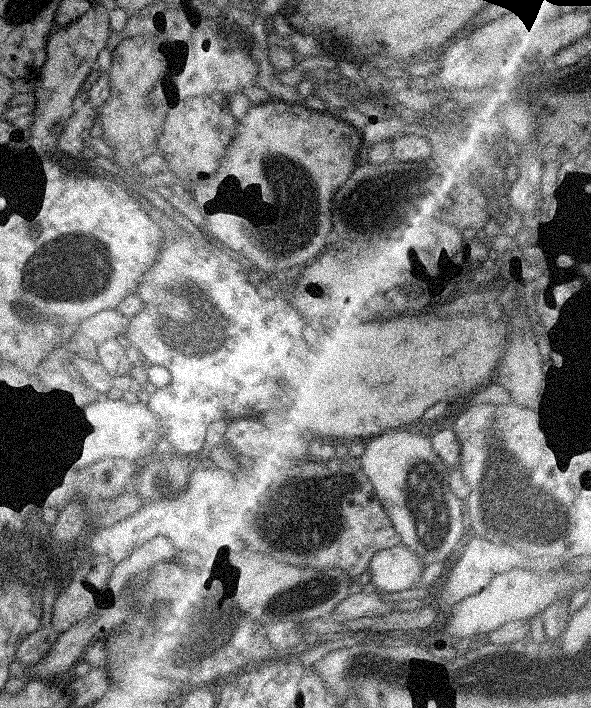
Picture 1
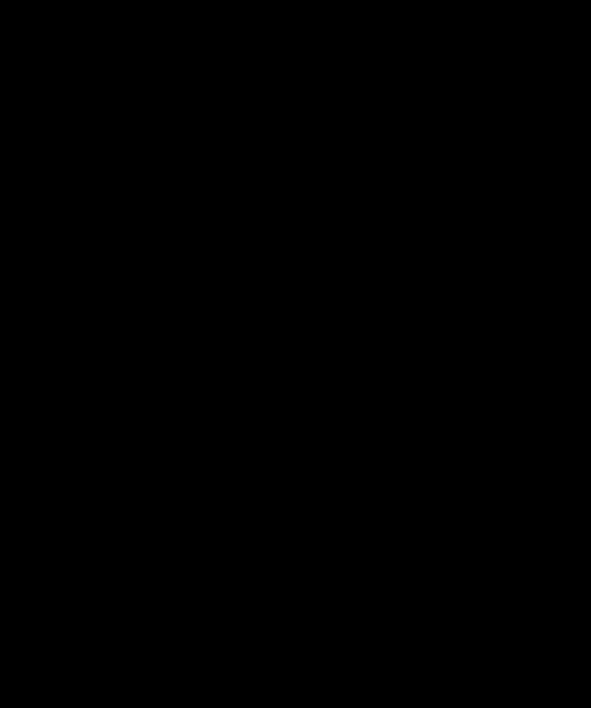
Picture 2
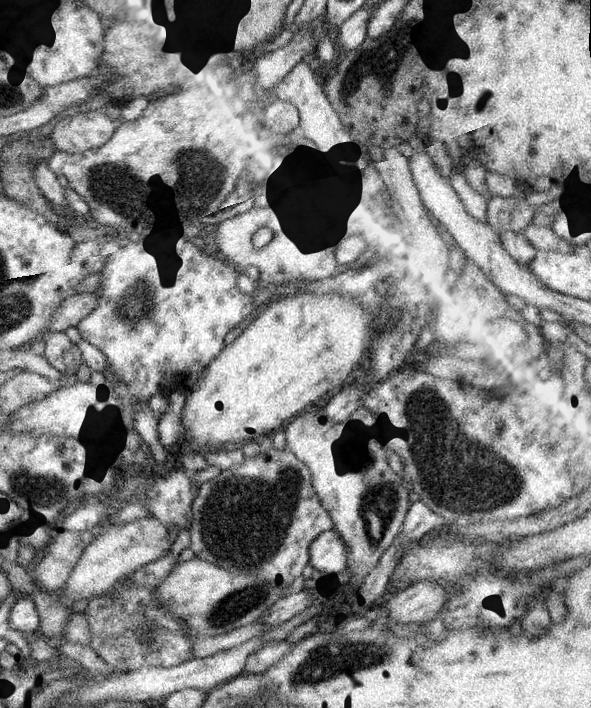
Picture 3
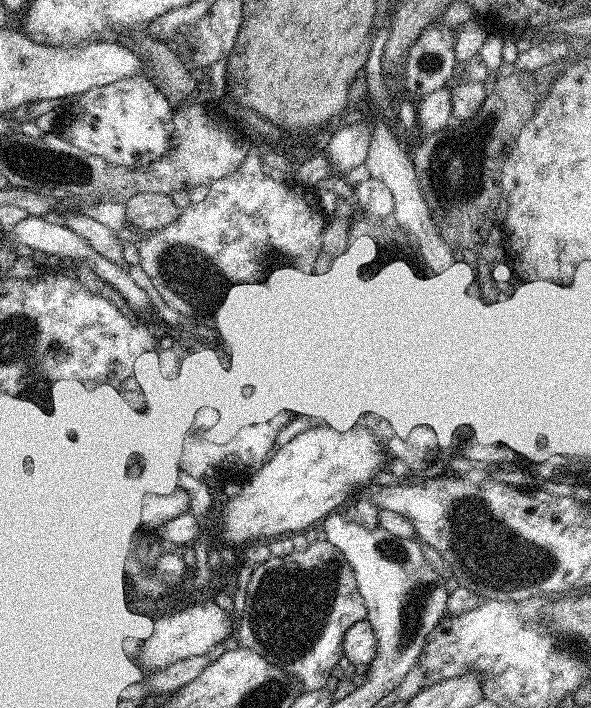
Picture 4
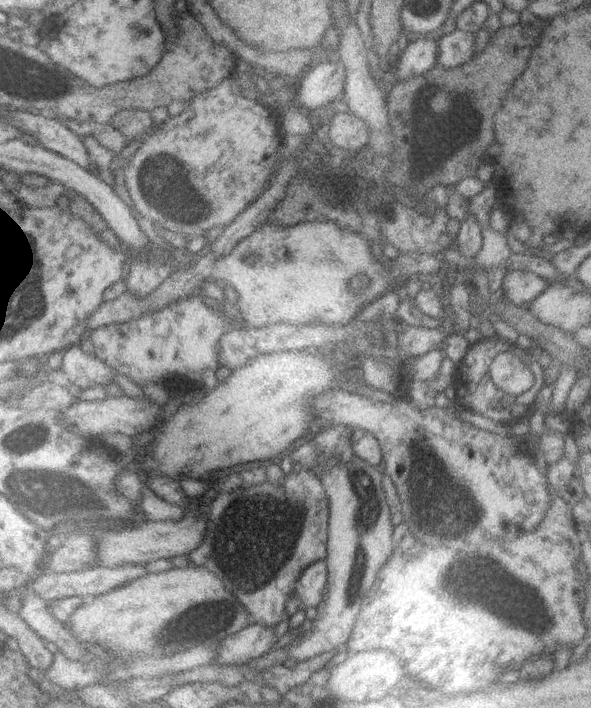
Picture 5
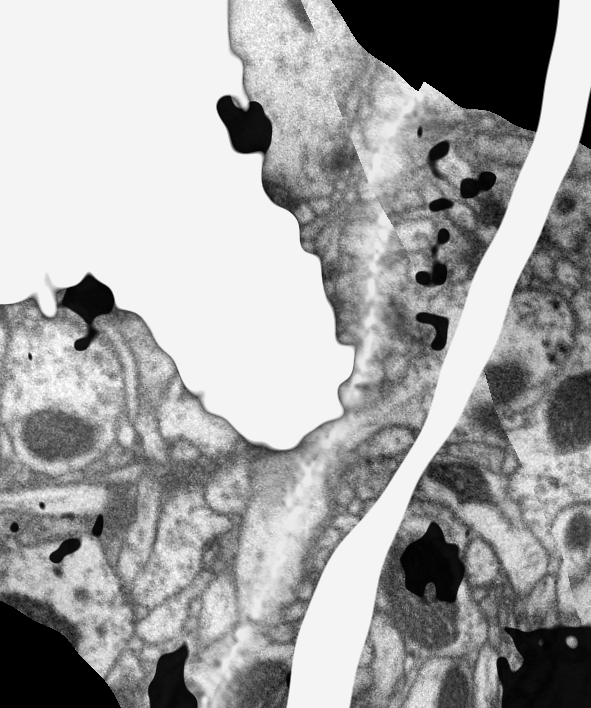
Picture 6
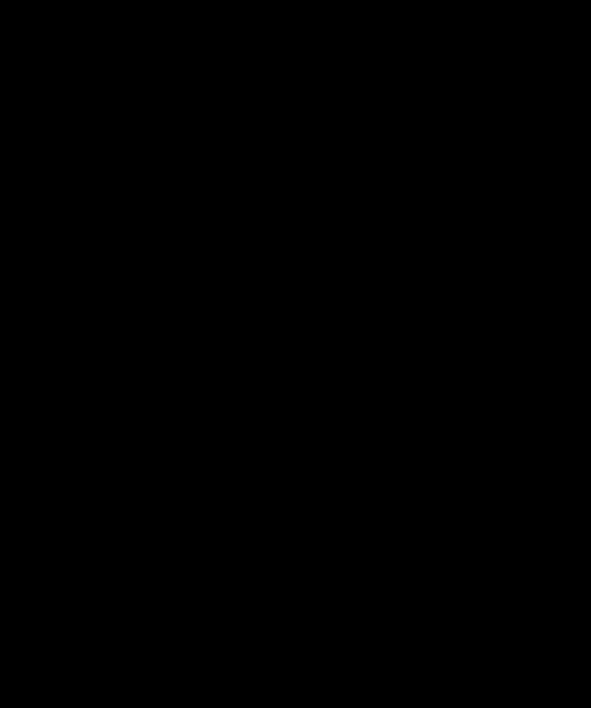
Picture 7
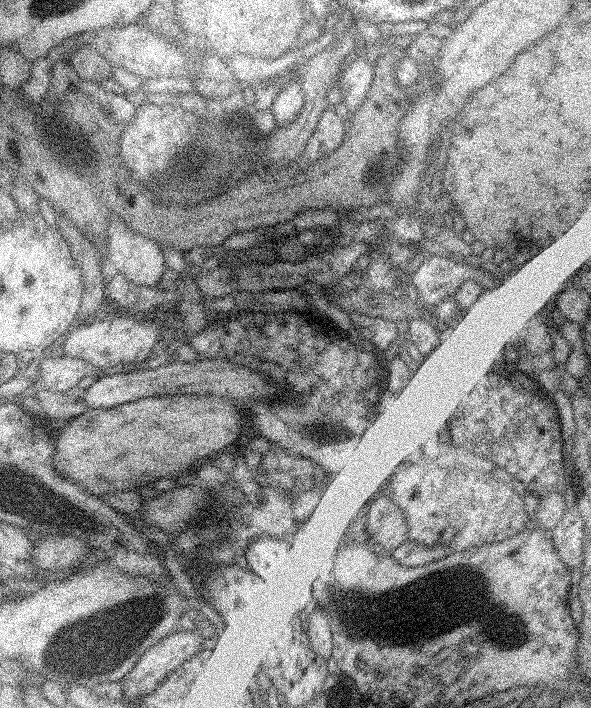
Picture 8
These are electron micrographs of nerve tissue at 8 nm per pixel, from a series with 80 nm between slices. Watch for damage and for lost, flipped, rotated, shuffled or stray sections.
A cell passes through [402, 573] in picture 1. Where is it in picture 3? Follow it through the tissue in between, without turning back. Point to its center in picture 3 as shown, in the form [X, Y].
[328, 553]

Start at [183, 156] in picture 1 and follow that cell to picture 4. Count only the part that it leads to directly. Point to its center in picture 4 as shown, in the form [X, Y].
[148, 212]

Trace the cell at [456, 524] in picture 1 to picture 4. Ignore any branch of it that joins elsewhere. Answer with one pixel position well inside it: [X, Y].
[404, 598]

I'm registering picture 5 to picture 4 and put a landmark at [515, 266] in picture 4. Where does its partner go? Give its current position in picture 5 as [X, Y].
[510, 197]

